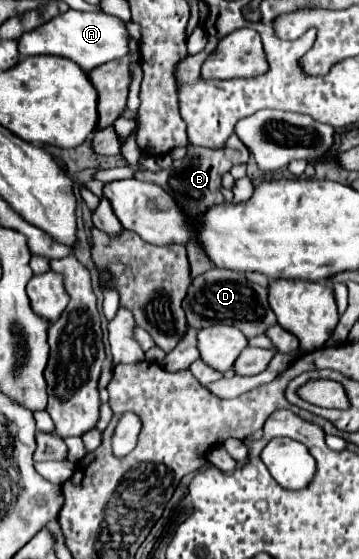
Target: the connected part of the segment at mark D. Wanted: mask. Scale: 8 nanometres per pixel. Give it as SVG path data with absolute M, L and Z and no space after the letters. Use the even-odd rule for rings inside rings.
M212 268L192 280L188 286L186 298L182 300L182 308L188 318L188 326L194 330L202 330L216 324L228 324L242 330L246 338L264 334L268 326L276 324L276 316L268 306L266 288L250 282L242 272Z

